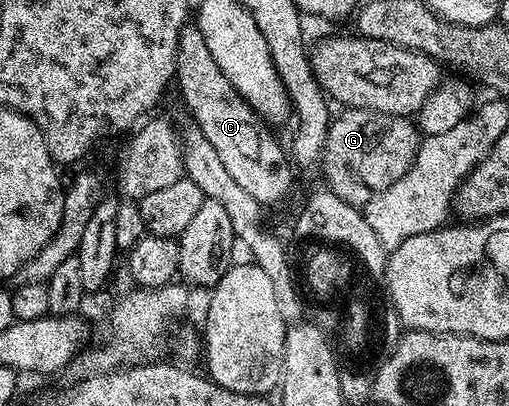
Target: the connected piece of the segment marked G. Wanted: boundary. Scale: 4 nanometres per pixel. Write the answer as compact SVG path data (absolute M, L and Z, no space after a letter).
M349 107L341 110L342 114L335 116L331 120L328 131L326 132L326 142L322 148L322 160L320 170L325 188L331 193L340 195L344 203L365 206L374 194L392 187L400 175L404 175L412 167L412 163L418 154L420 144L420 130L410 117L397 117L384 111L375 109L352 109Z

